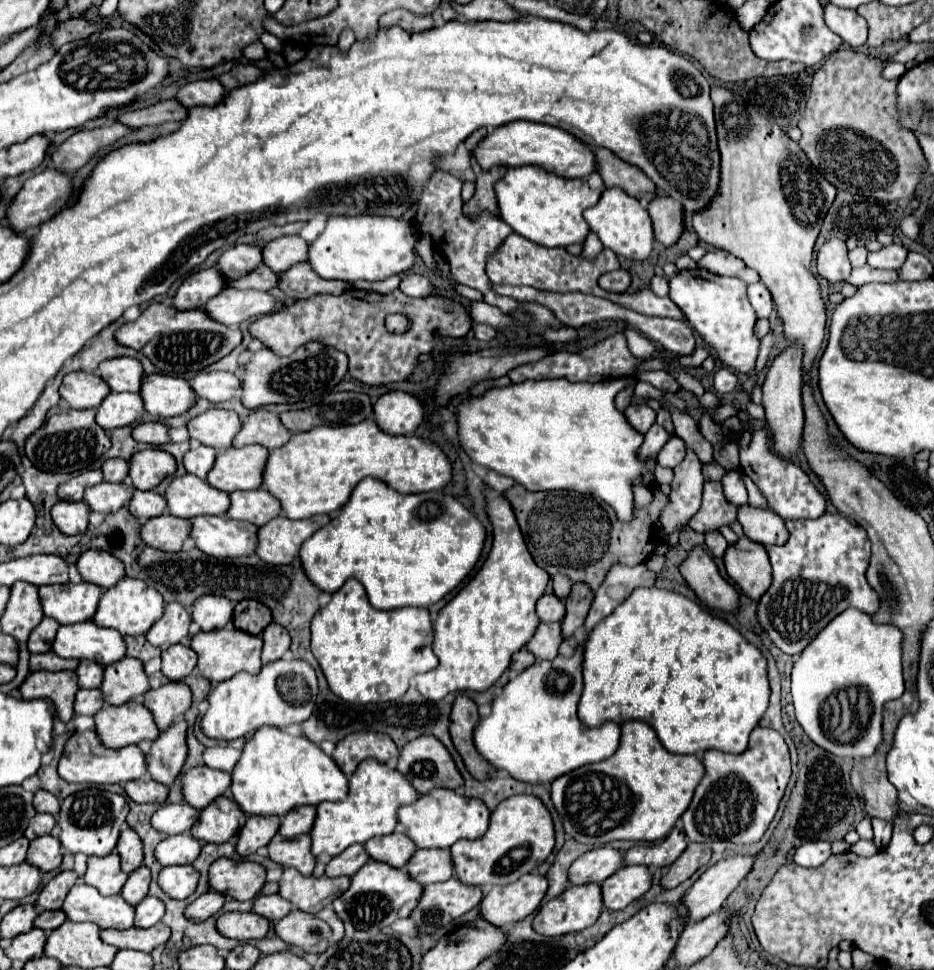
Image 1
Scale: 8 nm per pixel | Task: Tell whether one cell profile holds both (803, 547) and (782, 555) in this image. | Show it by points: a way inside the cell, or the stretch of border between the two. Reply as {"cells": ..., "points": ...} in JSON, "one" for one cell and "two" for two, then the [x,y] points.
{"cells":"one","points":[[793,557]]}

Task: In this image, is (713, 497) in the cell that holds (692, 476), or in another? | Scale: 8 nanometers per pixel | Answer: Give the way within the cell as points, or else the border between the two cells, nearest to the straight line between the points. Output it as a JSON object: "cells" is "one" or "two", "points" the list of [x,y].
{"cells":"two","points":[[688,525],[688,522],[692,519],[692,516],[696,514],[696,512],[700,509],[703,494],[703,485],[705,481]]}

